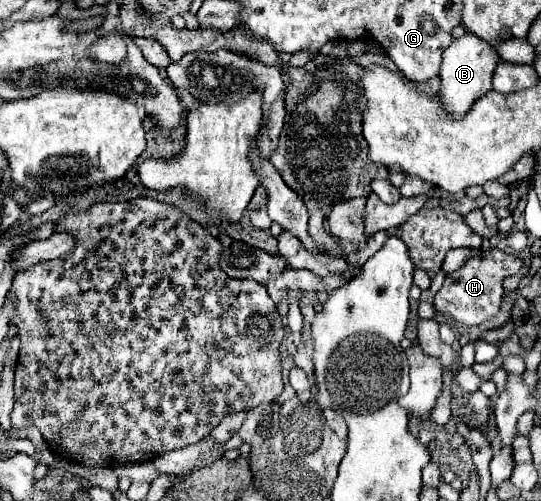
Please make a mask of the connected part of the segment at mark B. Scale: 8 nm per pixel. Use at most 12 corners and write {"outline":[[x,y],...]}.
{"outline":[[466,32],[444,50],[436,94],[464,116],[492,90],[500,56]]}

